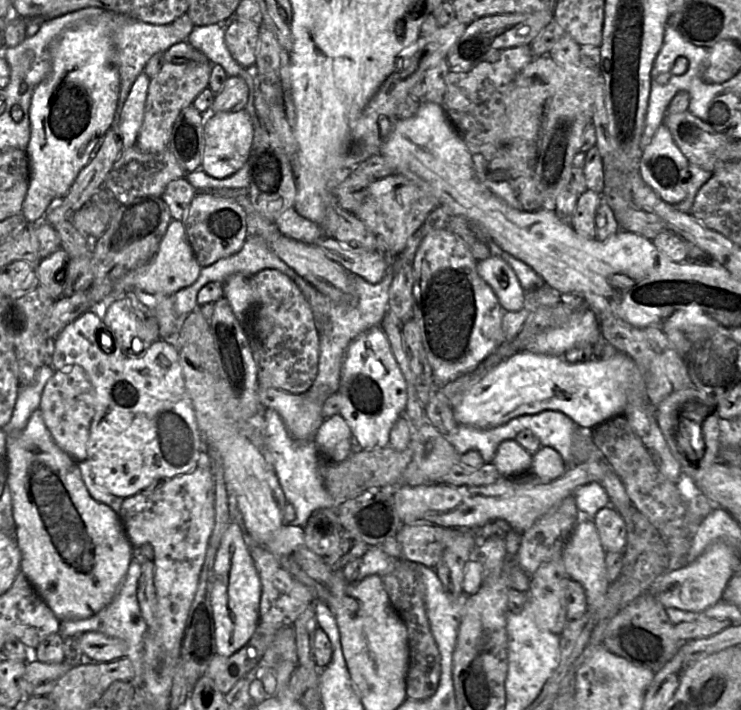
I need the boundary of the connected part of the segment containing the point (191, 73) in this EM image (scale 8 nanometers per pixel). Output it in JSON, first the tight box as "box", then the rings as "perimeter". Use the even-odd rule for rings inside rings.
{"box":[137,62,211,153],"perimeter":[[[165,62],[150,81],[137,147],[147,153],[161,153],[168,145],[173,126],[183,109],[208,87],[211,64]]]}

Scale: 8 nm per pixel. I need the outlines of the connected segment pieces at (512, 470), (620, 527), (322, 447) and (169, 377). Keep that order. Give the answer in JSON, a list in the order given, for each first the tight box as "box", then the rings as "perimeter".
[{"box":[492,439,532,478],"perimeter":[[[515,439],[504,440],[498,447],[492,464],[508,478],[519,477],[530,471],[532,455]]]},{"box":[594,506,627,552],"perimeter":[[[613,506],[600,509],[594,516],[601,543],[606,551],[624,552],[627,528],[622,515]]]},{"box":[313,415,354,462],"perimeter":[[[333,415],[324,420],[317,430],[313,442],[320,455],[332,461],[342,462],[352,453],[354,438],[343,417]]]},{"box":[50,310,203,498],"perimeter":[[[89,310],[65,326],[53,339],[50,364],[54,370],[68,365],[80,366],[93,386],[95,413],[89,429],[85,461],[100,488],[114,496],[127,498],[198,467],[203,438],[185,387],[179,350],[171,343],[158,340],[138,356],[124,355],[119,348],[115,348],[115,339],[104,326],[101,312]]]}]

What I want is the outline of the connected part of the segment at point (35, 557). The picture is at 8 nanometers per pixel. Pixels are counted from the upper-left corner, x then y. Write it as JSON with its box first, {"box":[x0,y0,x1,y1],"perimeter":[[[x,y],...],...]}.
{"box":[6,409,133,621],"perimeter":[[[39,409],[22,430],[7,434],[6,456],[6,485],[11,493],[14,539],[21,552],[20,572],[60,621],[89,618],[113,600],[132,561],[133,546],[118,513],[91,497],[77,462],[54,442]]]}

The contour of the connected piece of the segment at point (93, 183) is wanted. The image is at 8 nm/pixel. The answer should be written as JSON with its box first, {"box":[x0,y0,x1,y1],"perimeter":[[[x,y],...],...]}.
{"box":[43,128,122,225],"perimeter":[[[110,128],[103,140],[102,147],[98,148],[87,165],[79,172],[69,192],[57,206],[49,208],[43,219],[56,225],[65,221],[65,217],[72,215],[80,207],[88,204],[91,197],[107,178],[121,153],[122,143],[116,128]]]}

